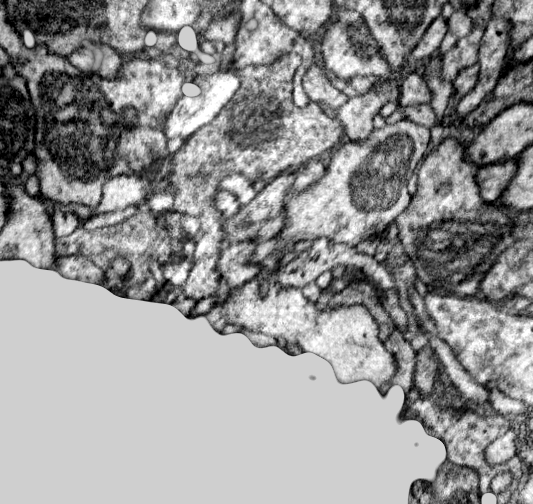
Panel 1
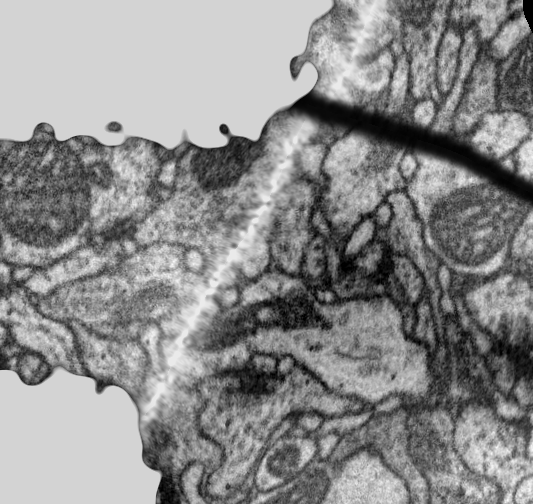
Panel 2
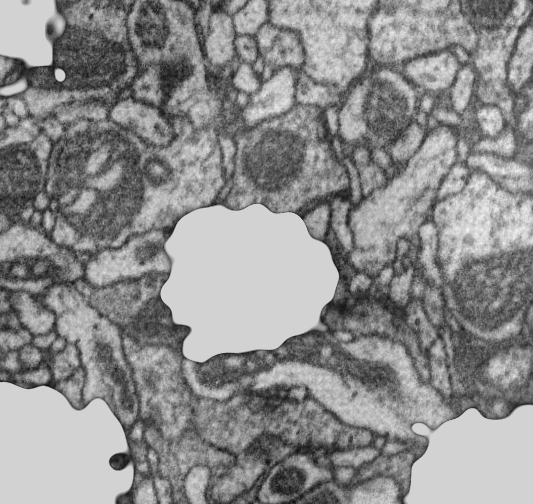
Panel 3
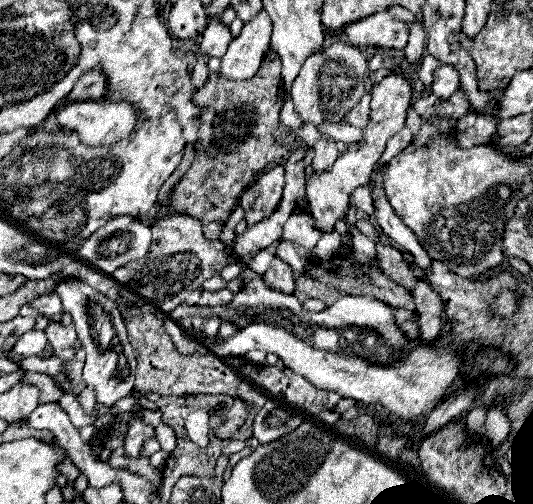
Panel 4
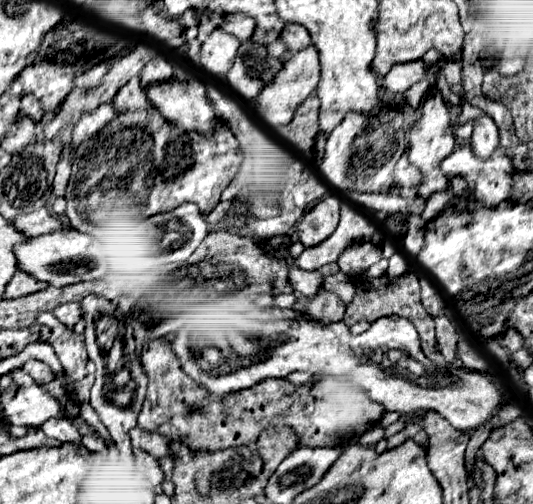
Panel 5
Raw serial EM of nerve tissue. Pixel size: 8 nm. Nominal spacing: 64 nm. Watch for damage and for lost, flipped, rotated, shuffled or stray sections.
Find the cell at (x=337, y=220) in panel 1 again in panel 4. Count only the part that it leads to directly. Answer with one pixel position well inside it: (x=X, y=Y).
(x=328, y=194)

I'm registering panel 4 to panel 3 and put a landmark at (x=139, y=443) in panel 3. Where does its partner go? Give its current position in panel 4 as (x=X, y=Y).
(x=136, y=401)

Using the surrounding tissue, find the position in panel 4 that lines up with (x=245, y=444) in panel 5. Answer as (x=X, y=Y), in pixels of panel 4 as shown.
(x=229, y=391)

